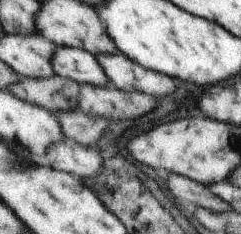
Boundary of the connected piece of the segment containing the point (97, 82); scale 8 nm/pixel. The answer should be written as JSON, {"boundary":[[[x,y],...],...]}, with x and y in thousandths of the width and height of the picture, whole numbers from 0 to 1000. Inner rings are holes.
{"boundary":[[[241,197],[220,256],[232,308],[336,359],[386,359],[411,376],[465,368],[448,308],[436,308],[407,239],[353,209]]]}

